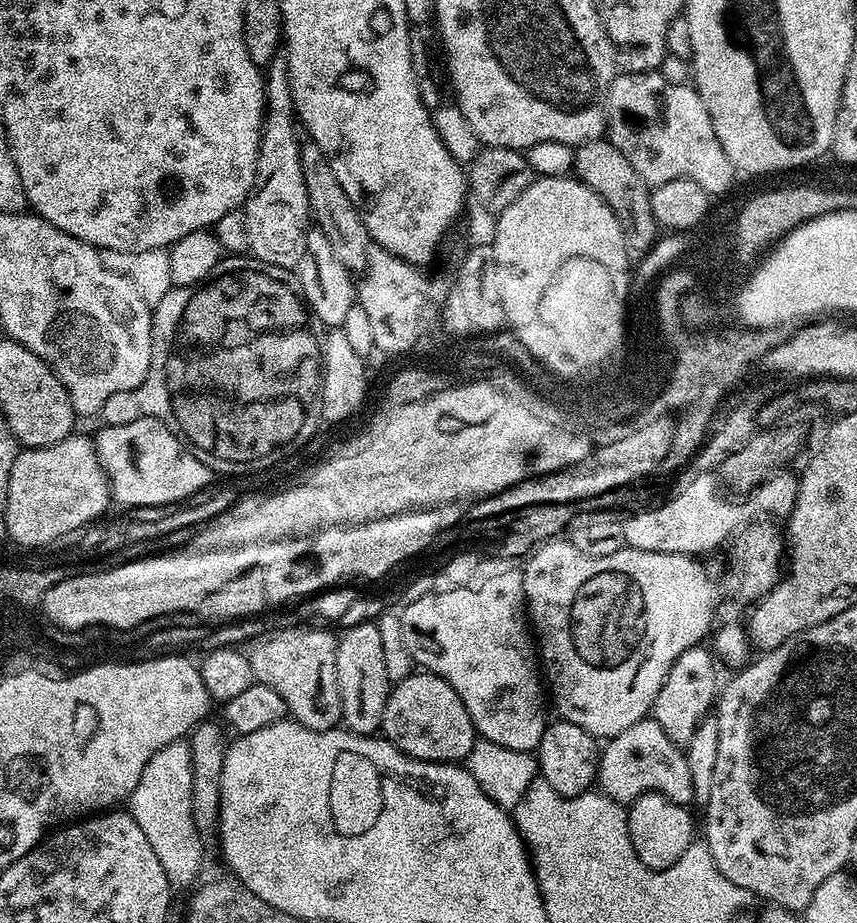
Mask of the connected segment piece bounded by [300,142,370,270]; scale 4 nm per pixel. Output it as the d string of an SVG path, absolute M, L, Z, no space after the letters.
M315 142L301 143L300 165L302 178L306 182L310 216L315 227L324 235L326 242L330 242L330 250L334 258L342 262L342 266L349 270L363 269L370 237L358 210L350 202L350 198L346 198L346 190L338 186L338 178L334 178L334 170L330 170L326 154L322 154L322 150Z

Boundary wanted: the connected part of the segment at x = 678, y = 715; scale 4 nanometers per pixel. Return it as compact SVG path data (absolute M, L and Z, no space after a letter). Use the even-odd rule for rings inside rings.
M704 646L687 648L670 666L662 690L658 690L658 698L654 698L650 716L658 722L658 726L662 726L672 744L686 746L690 738L694 738L694 730L701 720L713 711L717 699L716 664L711 654Z

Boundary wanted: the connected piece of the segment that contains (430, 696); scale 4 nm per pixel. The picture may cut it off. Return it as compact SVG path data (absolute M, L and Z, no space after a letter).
M415 670L409 676L404 676L400 681L391 685L386 702L386 710L382 710L380 732L383 739L394 745L400 752L413 756L416 760L435 760L437 762L464 762L469 759L473 741L476 736L472 727L472 719L454 686L446 682L435 672Z

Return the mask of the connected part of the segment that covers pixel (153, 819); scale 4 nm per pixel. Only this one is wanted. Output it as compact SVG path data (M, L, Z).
M183 739L158 750L158 754L146 762L146 770L142 770L142 778L138 778L138 786L132 791L131 804L130 814L134 822L138 822L142 834L146 834L150 846L154 846L154 854L158 854L158 862L162 862L162 870L166 870L169 881L184 884L198 875L200 863L204 860L204 844L200 841L201 829L192 813L192 749Z

